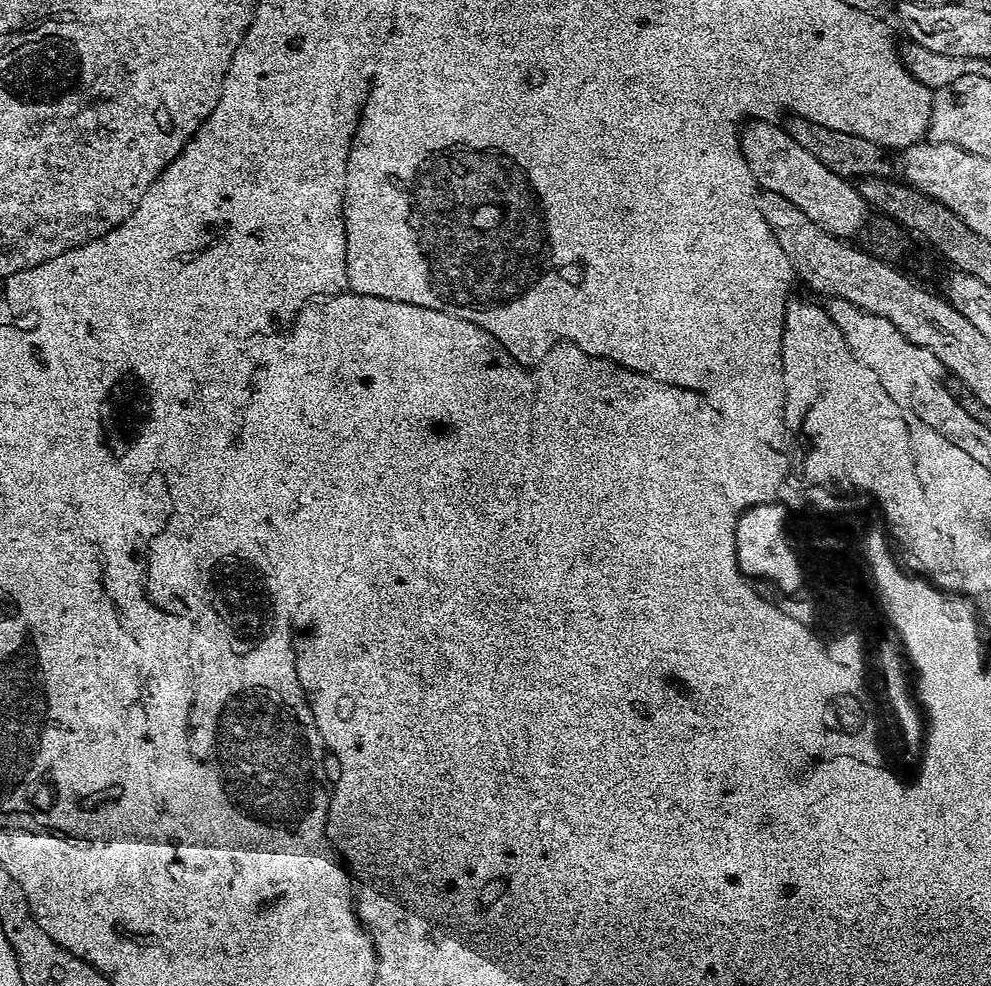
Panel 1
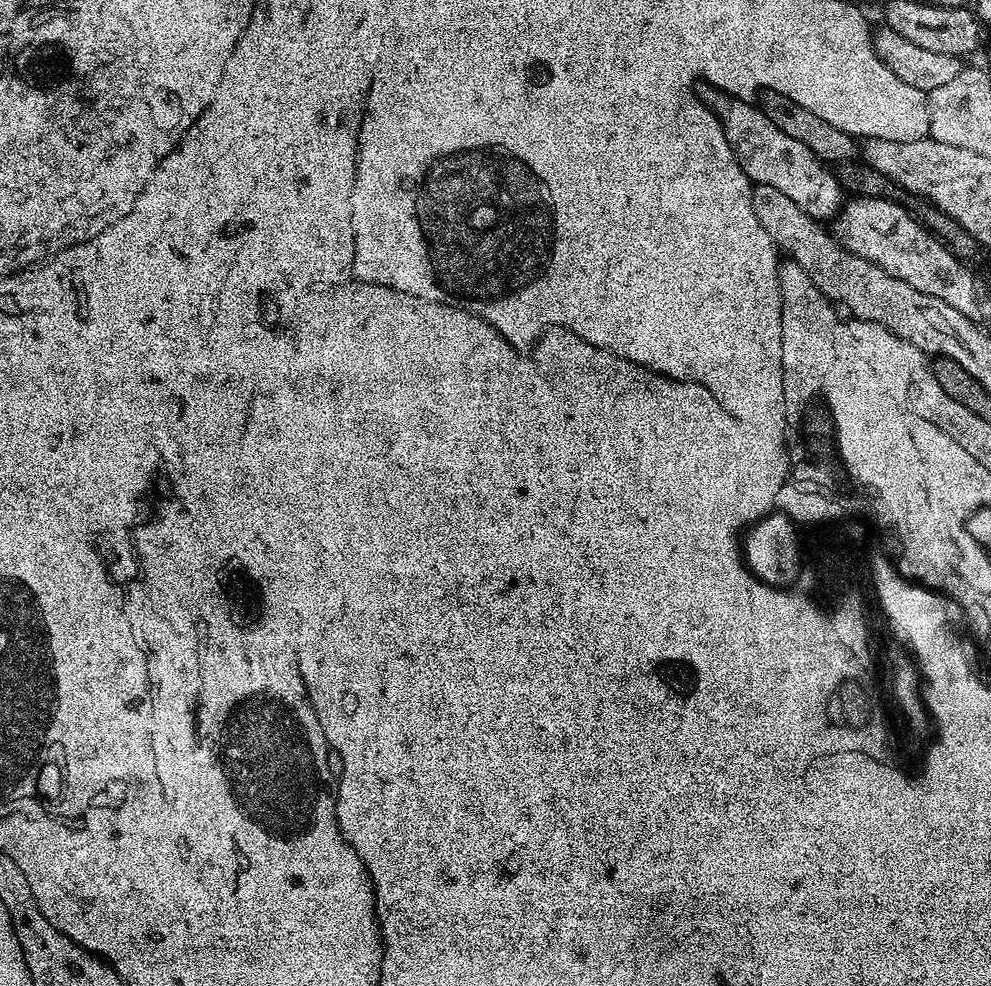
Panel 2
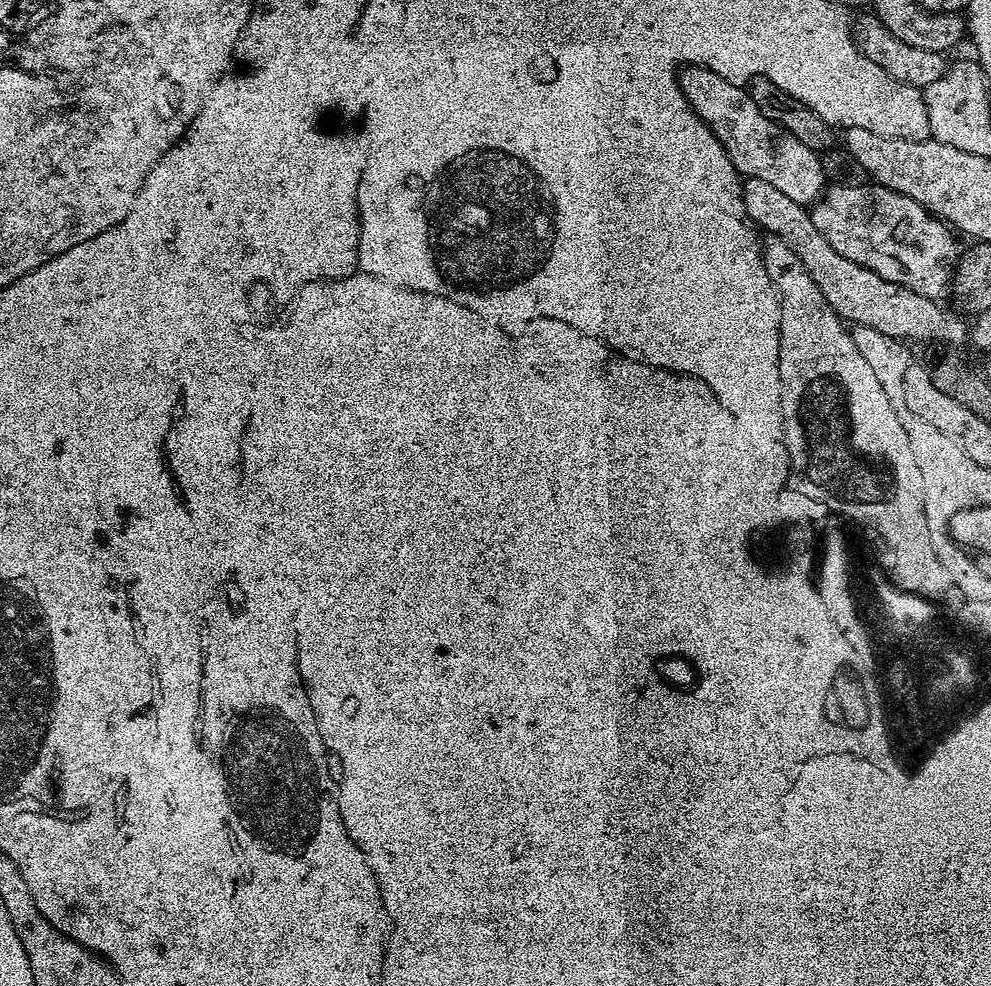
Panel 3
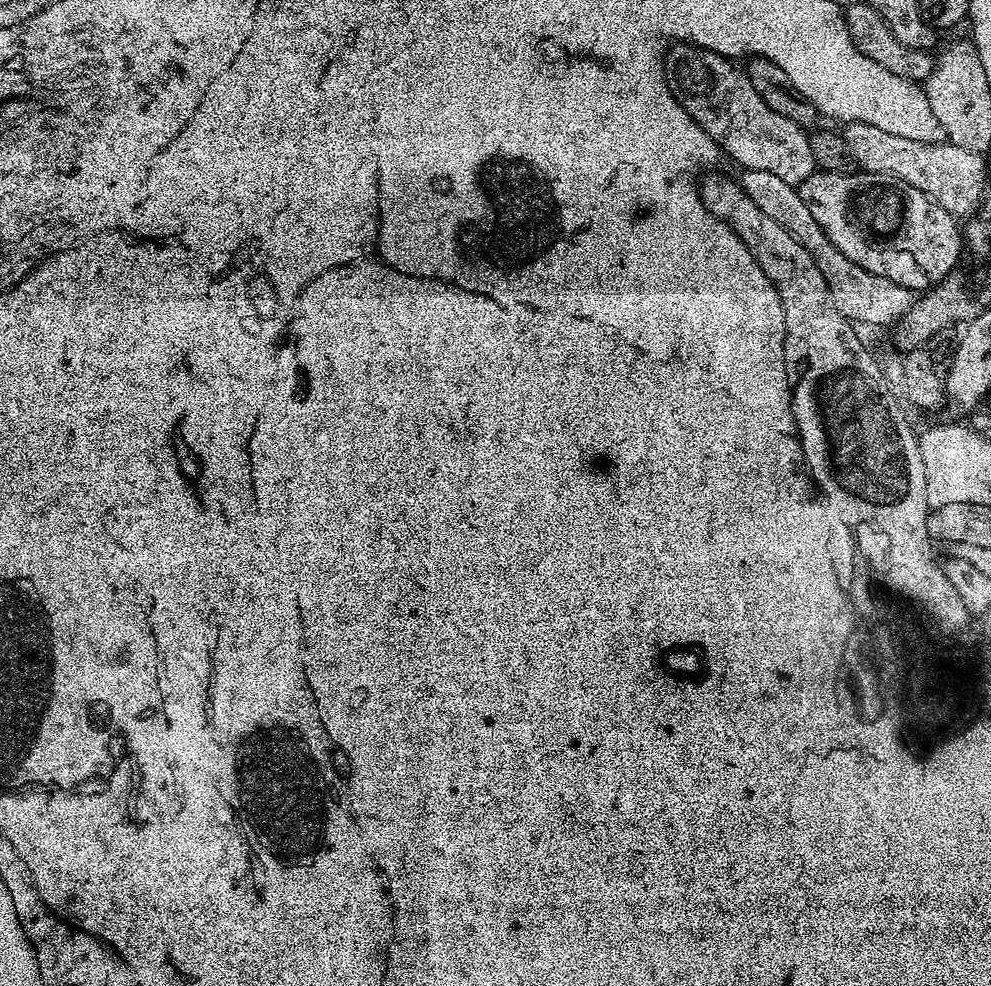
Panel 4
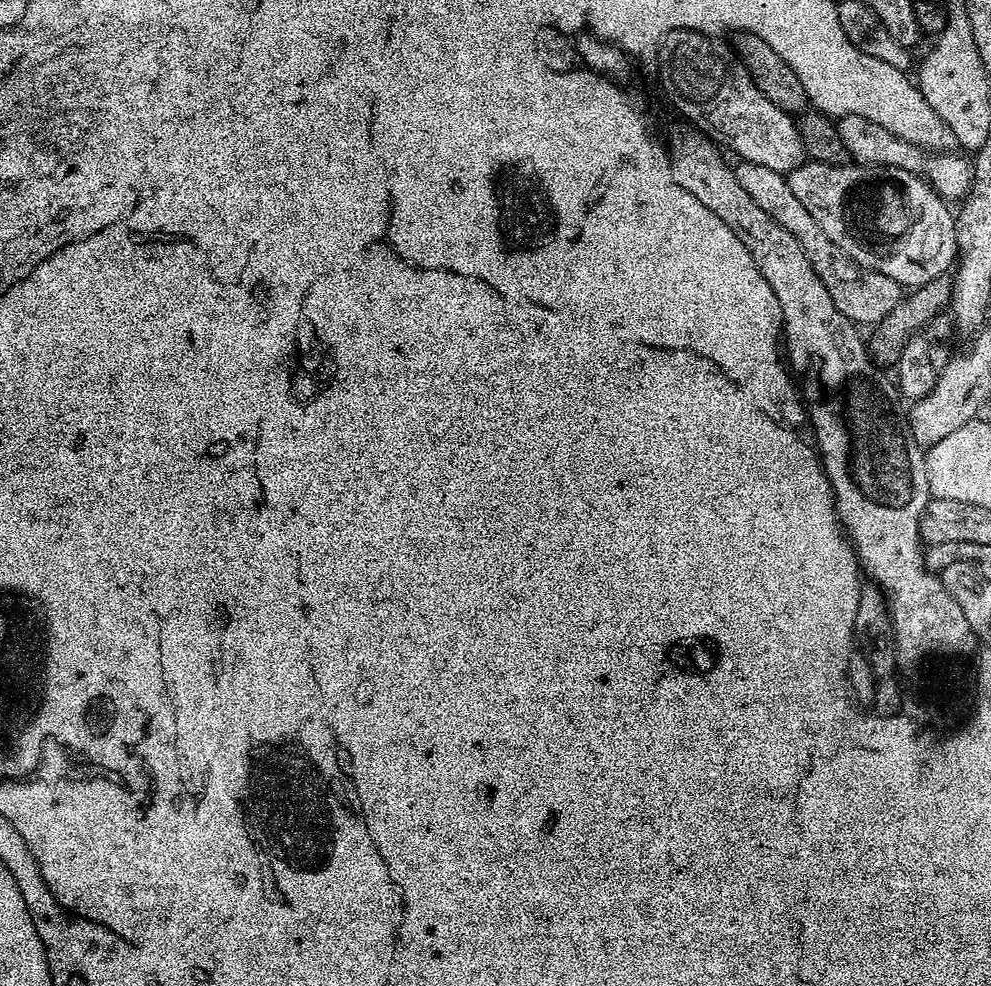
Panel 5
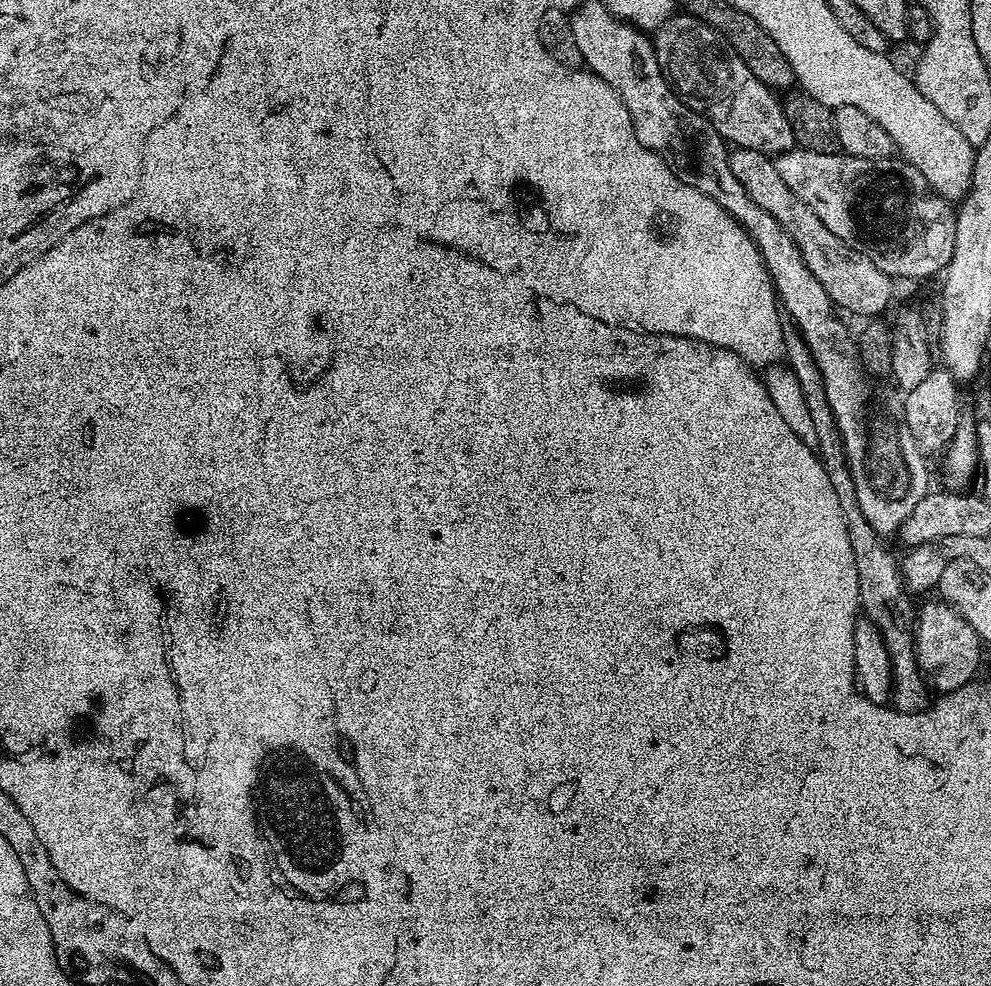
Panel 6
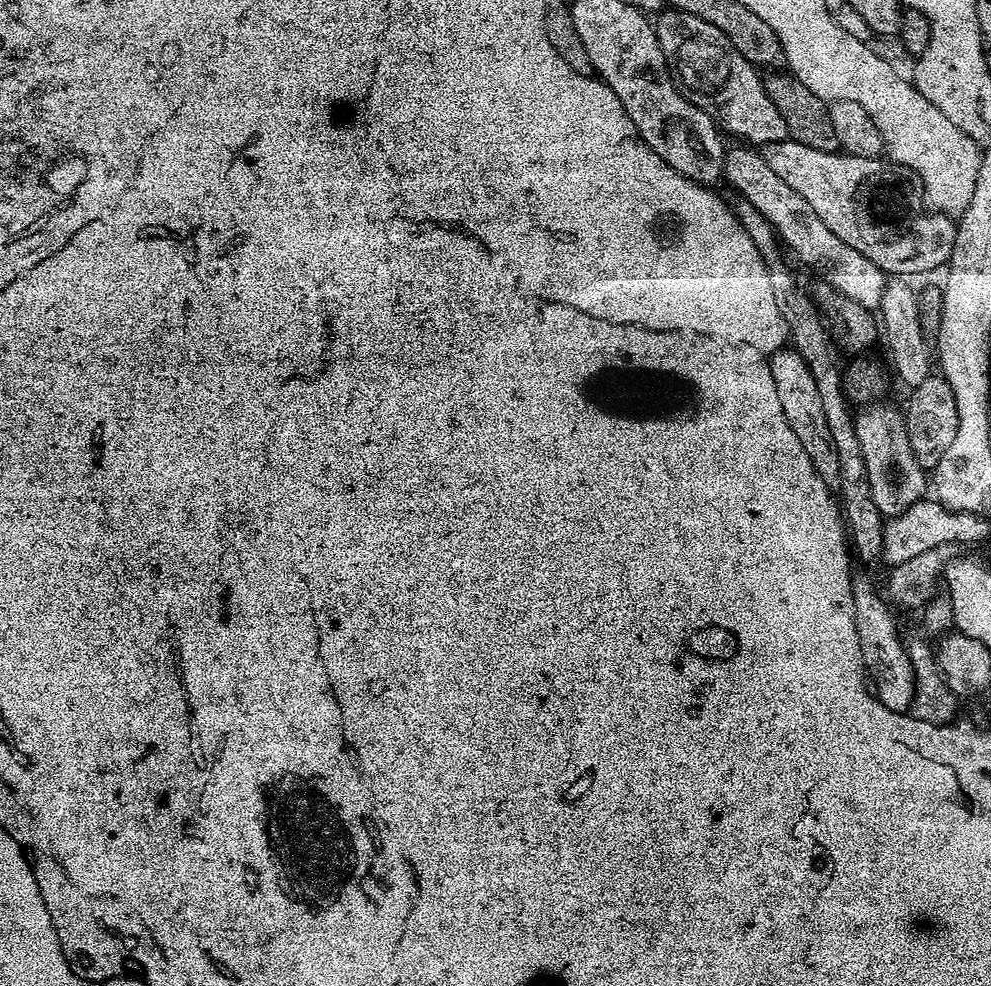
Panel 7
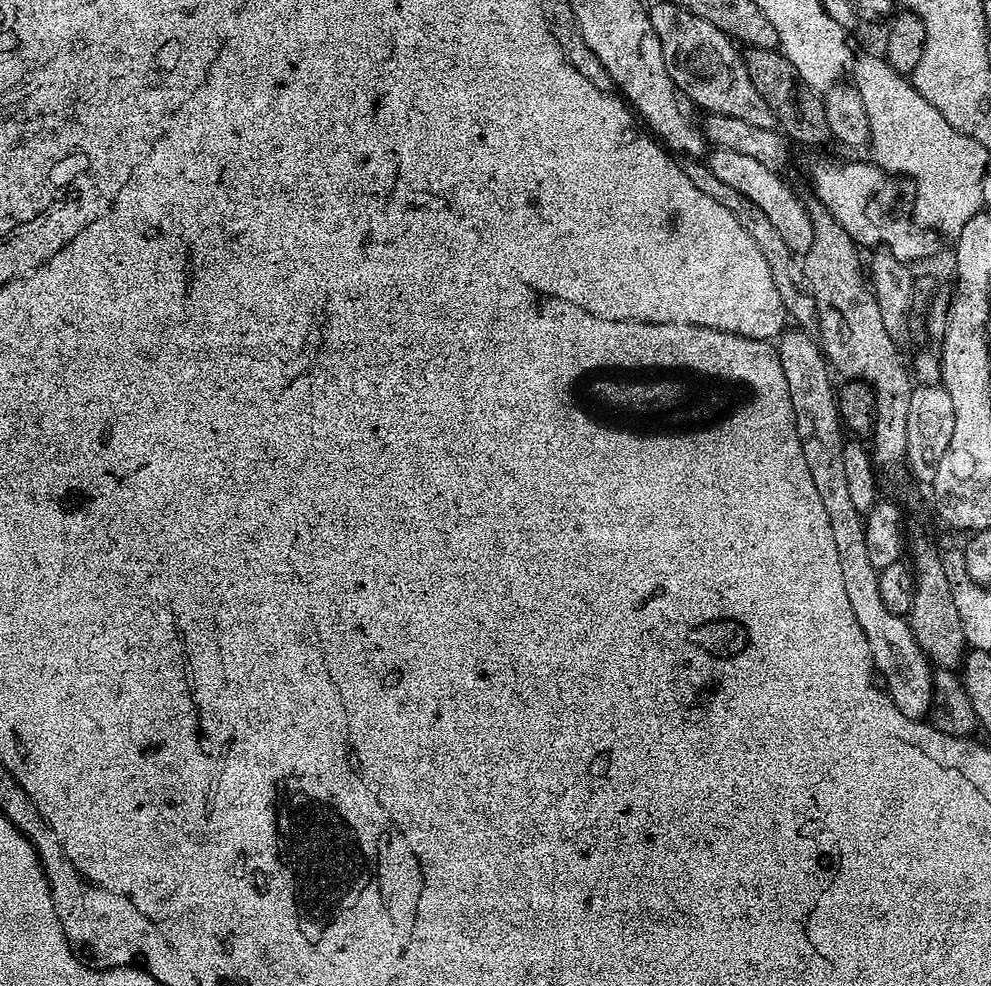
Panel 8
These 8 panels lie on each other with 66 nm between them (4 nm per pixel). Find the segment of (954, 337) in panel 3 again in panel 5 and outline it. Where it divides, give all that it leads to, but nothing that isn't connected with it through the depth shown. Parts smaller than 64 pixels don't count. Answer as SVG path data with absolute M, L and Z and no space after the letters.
M832 245L826 258L813 259L812 266L825 287L827 297L857 326L871 326L882 322L882 318L886 318L886 314L890 314L890 310L894 310L894 306L902 298L901 285L896 284L894 278L886 278L886 274L878 274L873 268L855 264L838 246Z

